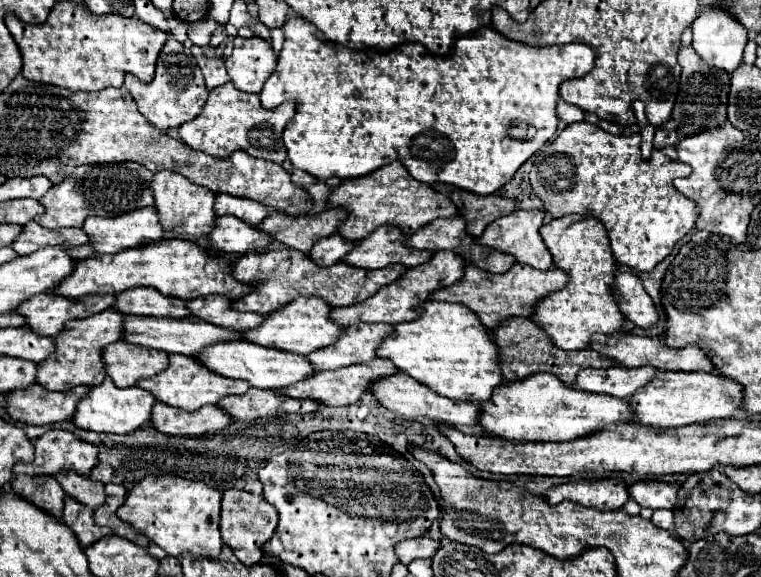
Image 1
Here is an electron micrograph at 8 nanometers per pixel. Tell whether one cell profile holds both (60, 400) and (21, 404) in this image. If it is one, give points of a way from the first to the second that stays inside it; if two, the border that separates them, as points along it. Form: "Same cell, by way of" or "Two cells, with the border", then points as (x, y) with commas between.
Same cell, by way of (41, 406)

